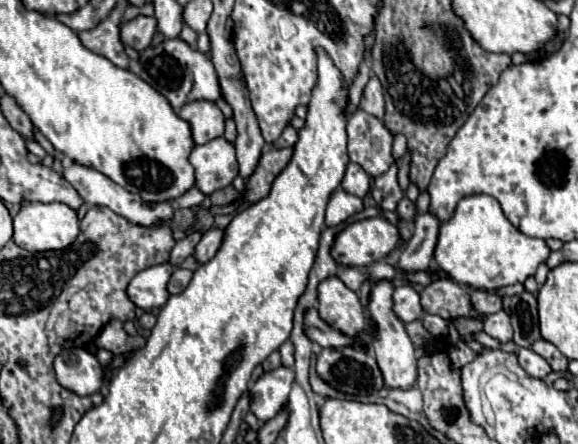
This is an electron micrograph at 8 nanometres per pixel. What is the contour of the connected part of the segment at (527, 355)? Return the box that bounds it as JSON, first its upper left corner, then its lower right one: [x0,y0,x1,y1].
[517,349,553,379]

